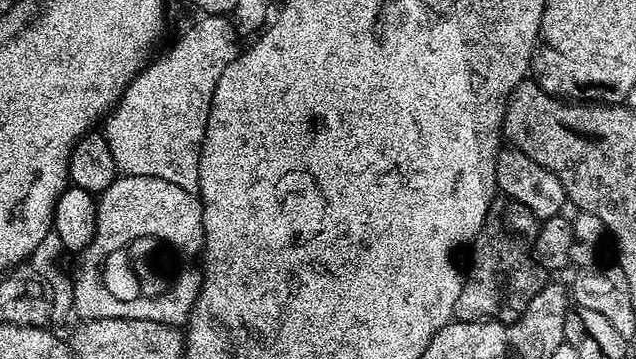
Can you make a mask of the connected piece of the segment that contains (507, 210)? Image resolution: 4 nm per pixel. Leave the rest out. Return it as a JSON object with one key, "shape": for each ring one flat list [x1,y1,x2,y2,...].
{"shape":[[499,201,492,206,483,228,473,240,471,268,466,268,455,319,465,323,514,321,548,282,548,272,535,259,533,244,540,220,519,203]]}

